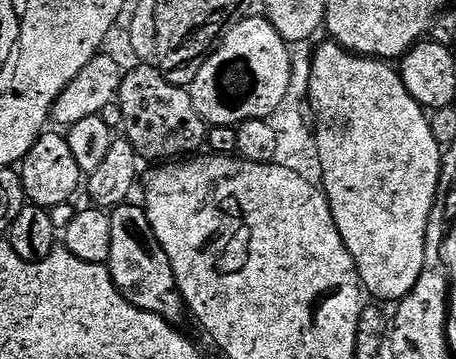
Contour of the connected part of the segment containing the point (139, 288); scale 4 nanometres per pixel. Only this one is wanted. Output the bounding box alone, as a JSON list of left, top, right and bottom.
[108,202,187,326]

